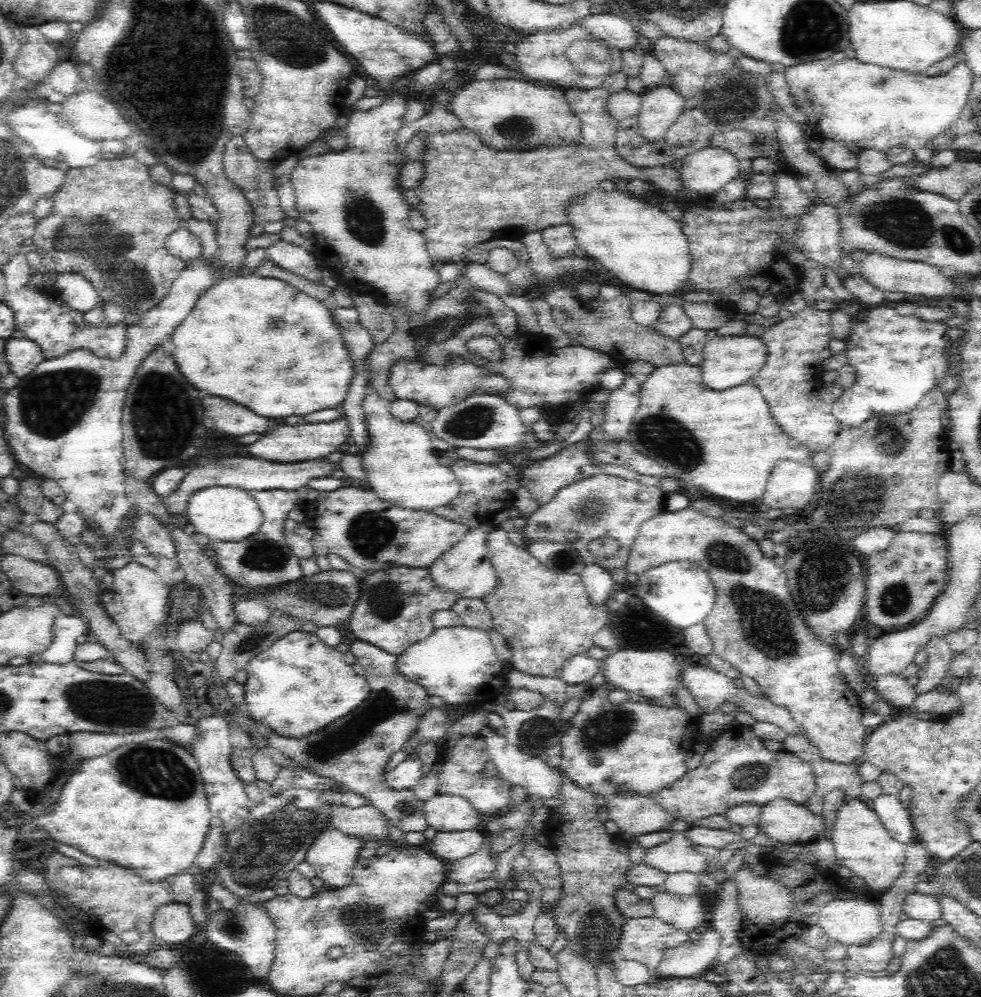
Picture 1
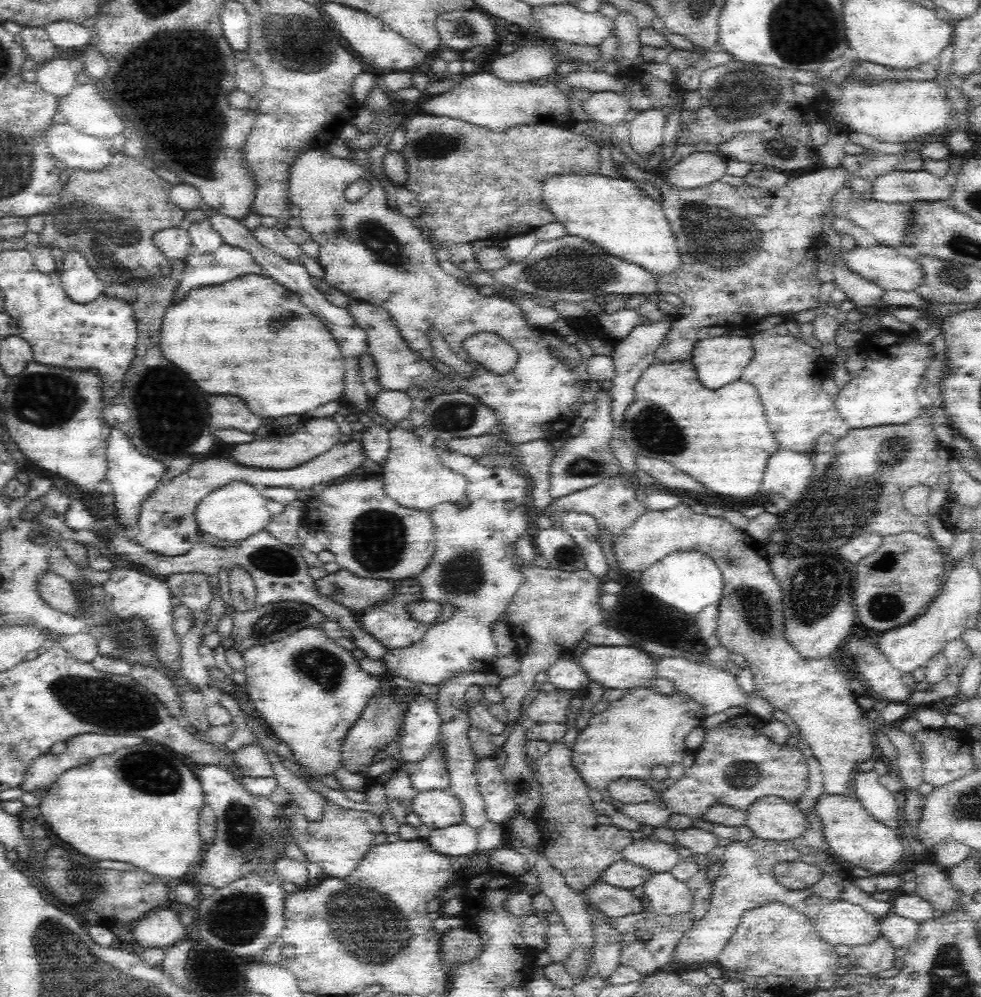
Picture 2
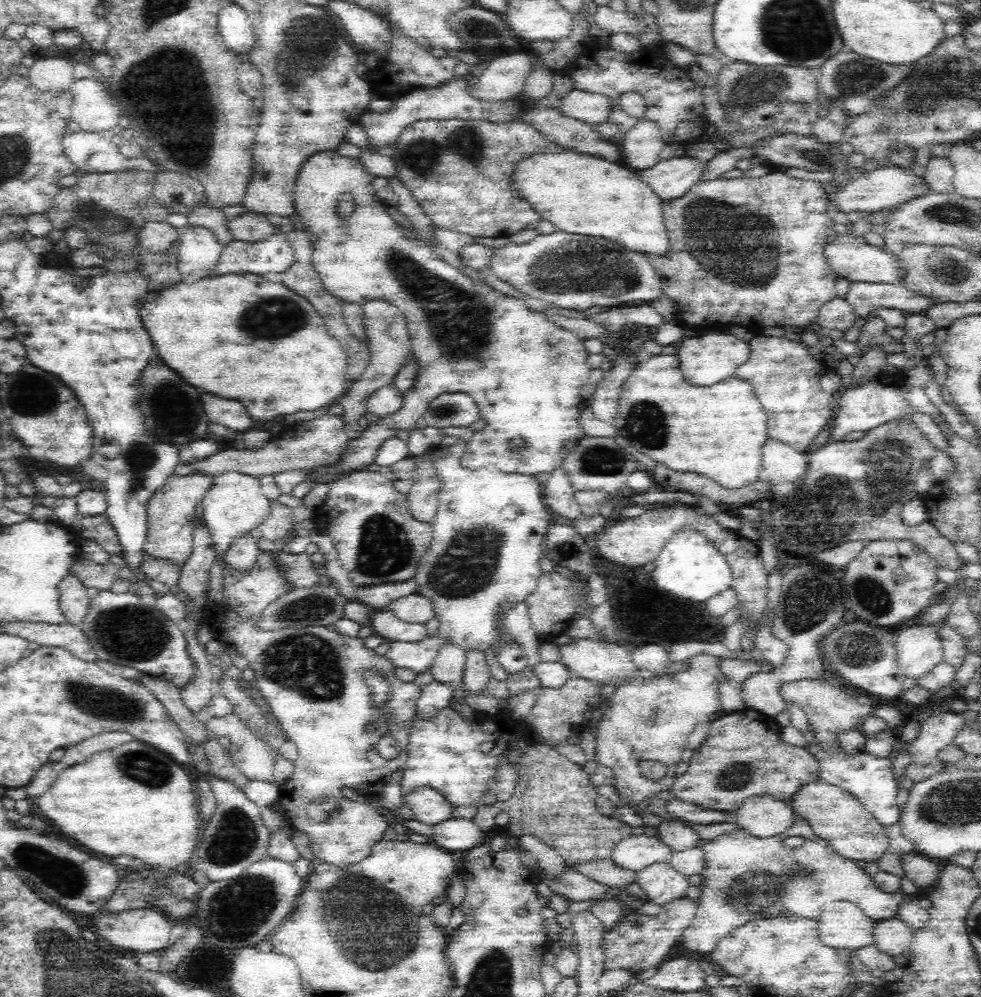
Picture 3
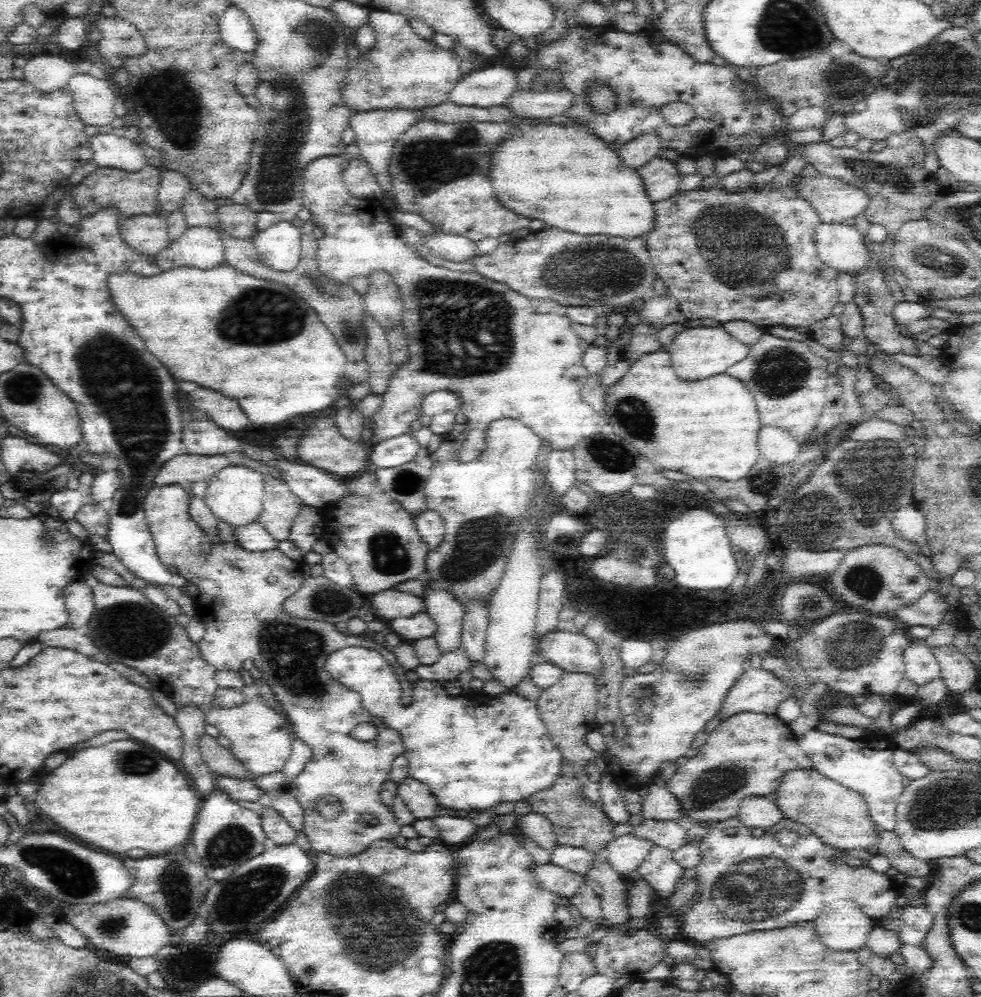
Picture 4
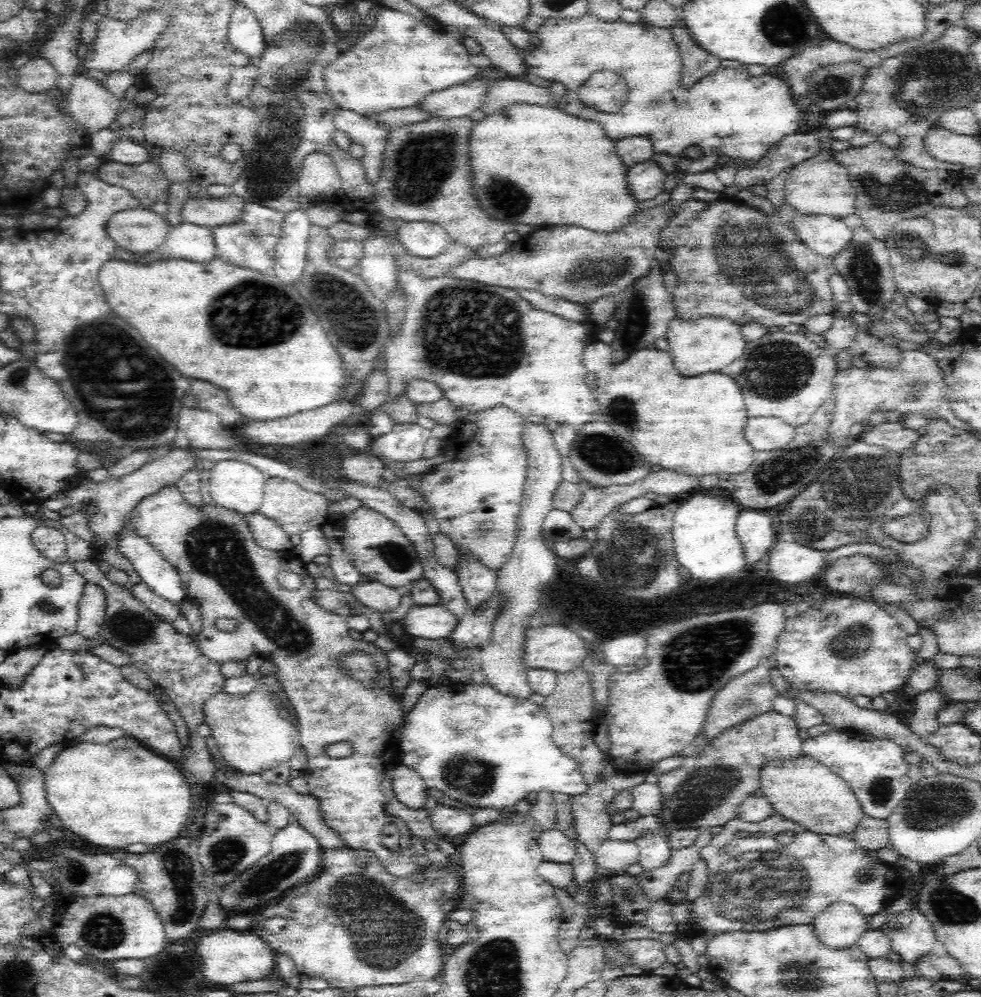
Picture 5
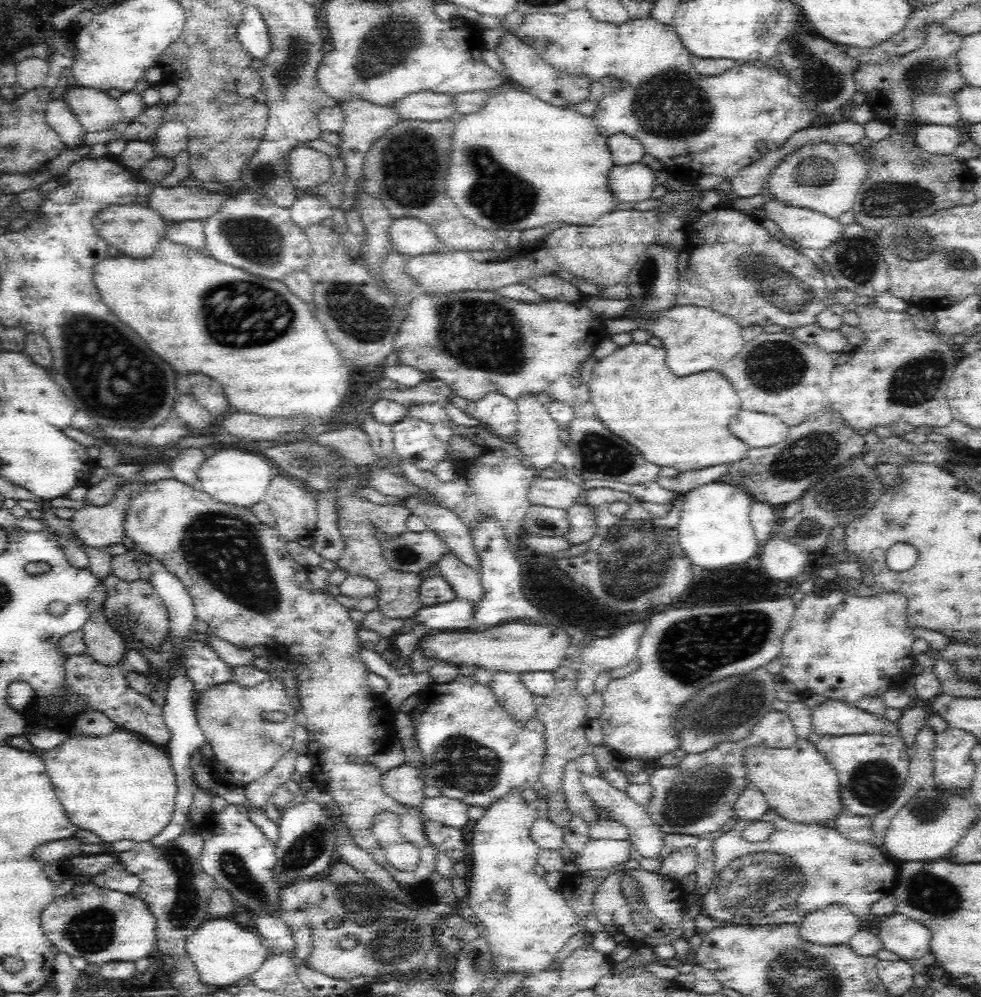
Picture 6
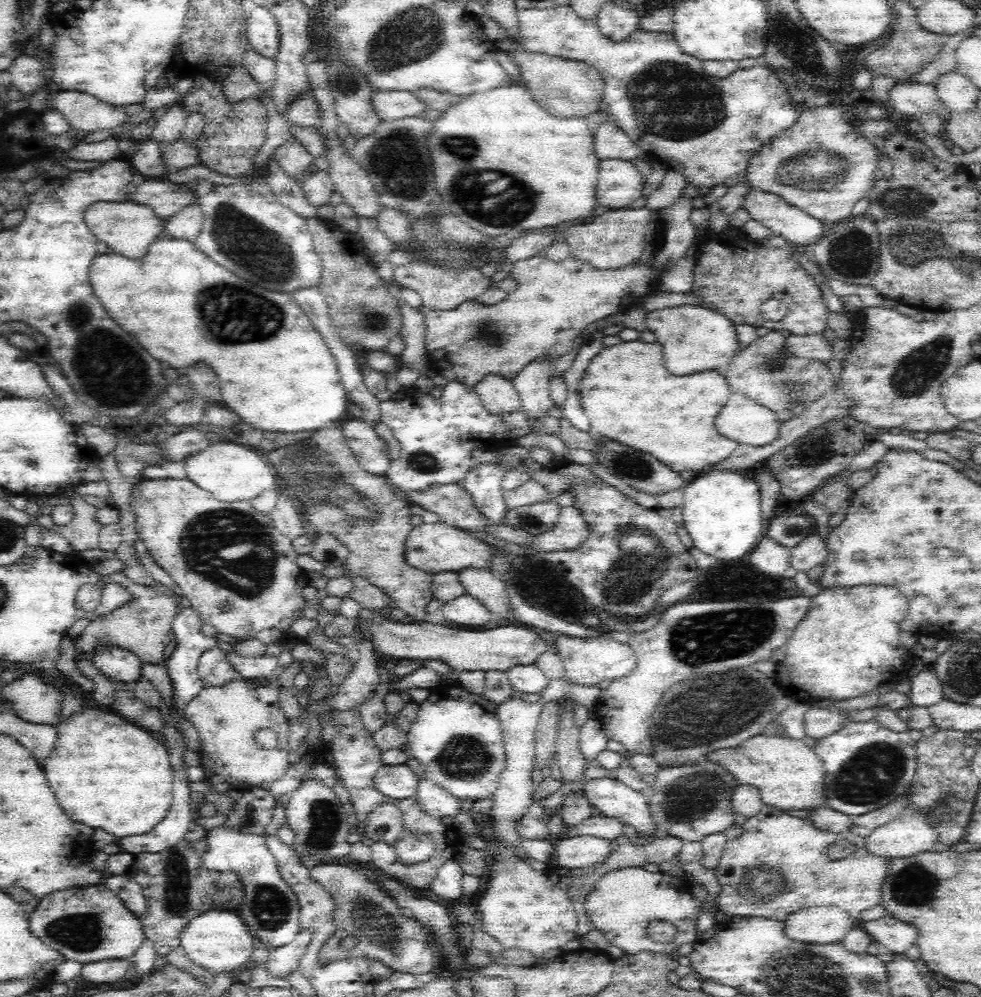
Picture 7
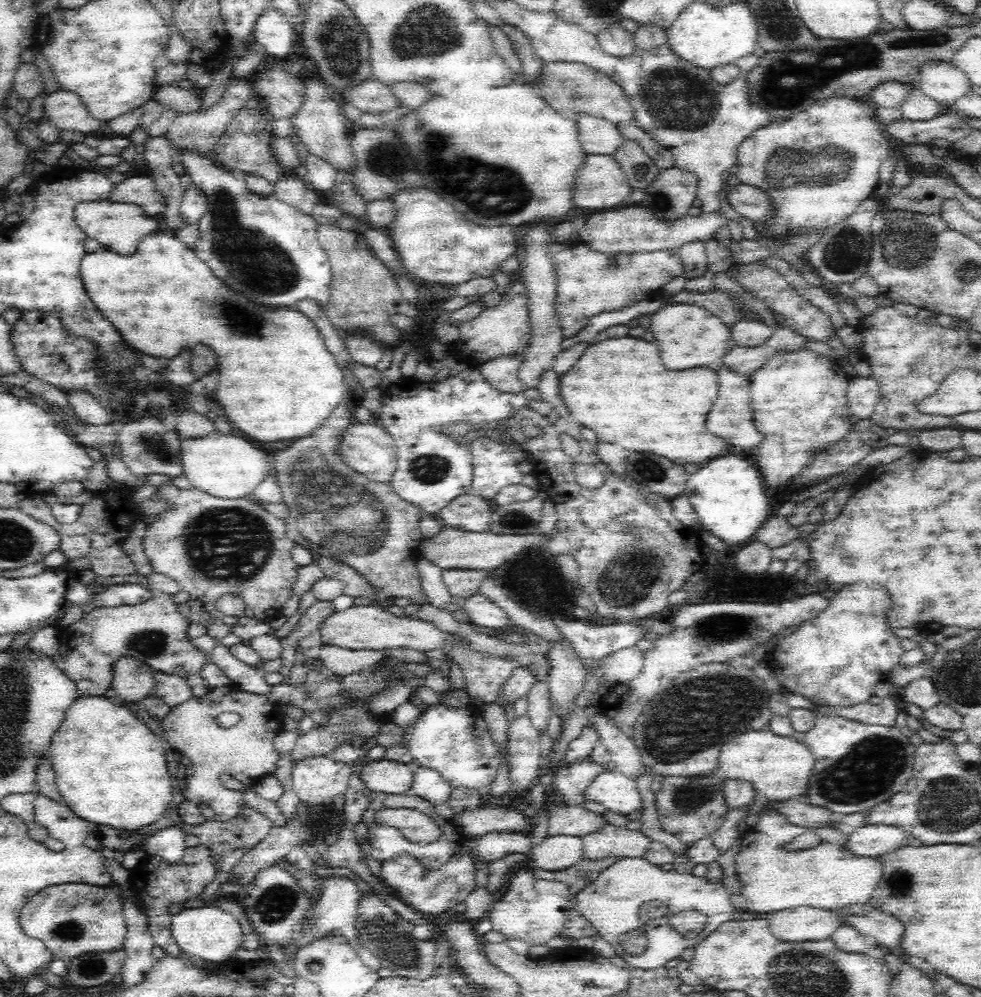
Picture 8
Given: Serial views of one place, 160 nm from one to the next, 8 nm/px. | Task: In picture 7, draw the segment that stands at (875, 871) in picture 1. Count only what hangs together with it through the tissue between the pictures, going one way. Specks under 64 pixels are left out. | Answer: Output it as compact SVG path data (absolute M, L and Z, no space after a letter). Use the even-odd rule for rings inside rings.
M756 735L731 749L720 749L709 753L706 758L728 769L738 784L754 786L765 806L781 812L813 811L828 806L826 796L824 763L816 751L802 740L774 735Z

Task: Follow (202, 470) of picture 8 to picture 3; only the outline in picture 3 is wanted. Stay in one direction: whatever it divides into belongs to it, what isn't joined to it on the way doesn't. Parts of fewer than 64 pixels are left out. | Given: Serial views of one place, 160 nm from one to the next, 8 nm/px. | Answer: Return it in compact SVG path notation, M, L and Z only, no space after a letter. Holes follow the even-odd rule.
M226 471L215 476L212 488L205 494L202 502L204 524L210 531L215 559L224 568L224 554L232 543L241 536L255 533L256 528L263 524L271 511L271 502L262 495L257 477L241 473L240 471Z

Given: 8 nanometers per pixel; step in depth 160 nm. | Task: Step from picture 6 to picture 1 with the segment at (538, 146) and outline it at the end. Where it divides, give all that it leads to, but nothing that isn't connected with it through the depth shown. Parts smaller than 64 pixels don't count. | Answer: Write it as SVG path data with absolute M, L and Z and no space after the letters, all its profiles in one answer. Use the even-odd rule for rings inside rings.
M596 189L570 203L567 206L567 217L569 225L574 229L578 250L586 257L594 259L614 279L632 286L634 290L644 291L657 298L682 294L692 270L689 242L680 223L659 206L643 202L638 196L626 190L602 192Z

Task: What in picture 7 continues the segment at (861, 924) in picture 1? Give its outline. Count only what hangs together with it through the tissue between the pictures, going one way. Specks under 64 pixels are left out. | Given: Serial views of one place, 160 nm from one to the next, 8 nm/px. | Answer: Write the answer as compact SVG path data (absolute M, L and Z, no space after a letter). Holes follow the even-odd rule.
M839 906L808 907L791 914L786 920L786 936L810 945L842 944L856 924Z

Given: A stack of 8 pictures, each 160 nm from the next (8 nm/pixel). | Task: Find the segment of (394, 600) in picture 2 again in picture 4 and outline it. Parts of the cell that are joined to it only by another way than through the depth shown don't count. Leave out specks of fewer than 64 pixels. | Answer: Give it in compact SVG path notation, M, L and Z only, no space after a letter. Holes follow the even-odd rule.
M427 611L412 615L410 618L392 618L387 624L387 631L397 634L405 642L415 642L428 638L436 632L436 623Z

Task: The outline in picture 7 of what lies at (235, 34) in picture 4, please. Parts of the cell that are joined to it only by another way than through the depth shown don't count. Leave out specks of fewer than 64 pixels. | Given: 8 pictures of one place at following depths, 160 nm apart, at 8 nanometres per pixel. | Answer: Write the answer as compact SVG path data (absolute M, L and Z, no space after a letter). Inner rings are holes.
M256 6L247 12L246 40L256 53L273 59L278 52L278 23L266 7Z

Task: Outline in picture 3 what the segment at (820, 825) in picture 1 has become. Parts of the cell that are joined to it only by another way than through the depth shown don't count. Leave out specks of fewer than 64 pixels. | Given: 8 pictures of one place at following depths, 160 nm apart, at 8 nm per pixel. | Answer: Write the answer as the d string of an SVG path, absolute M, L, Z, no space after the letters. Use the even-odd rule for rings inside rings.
M770 795L748 798L735 814L735 824L757 838L780 836L790 830L799 817L789 803Z

